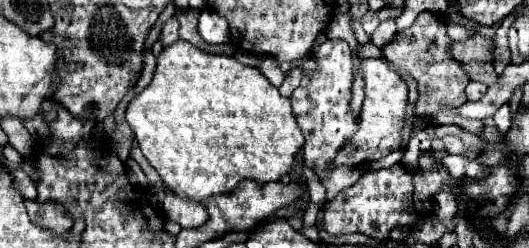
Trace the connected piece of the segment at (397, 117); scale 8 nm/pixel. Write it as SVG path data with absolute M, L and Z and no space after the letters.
M362 59L360 65L364 69L364 81L366 81L364 85L366 99L360 111L362 123L356 137L348 145L344 145L344 149L340 149L340 153L336 155L336 161L332 163L334 167L340 165L360 167L364 163L378 161L392 151L400 151L406 145L402 139L402 127L406 125L406 103L408 103L406 81L380 59Z

